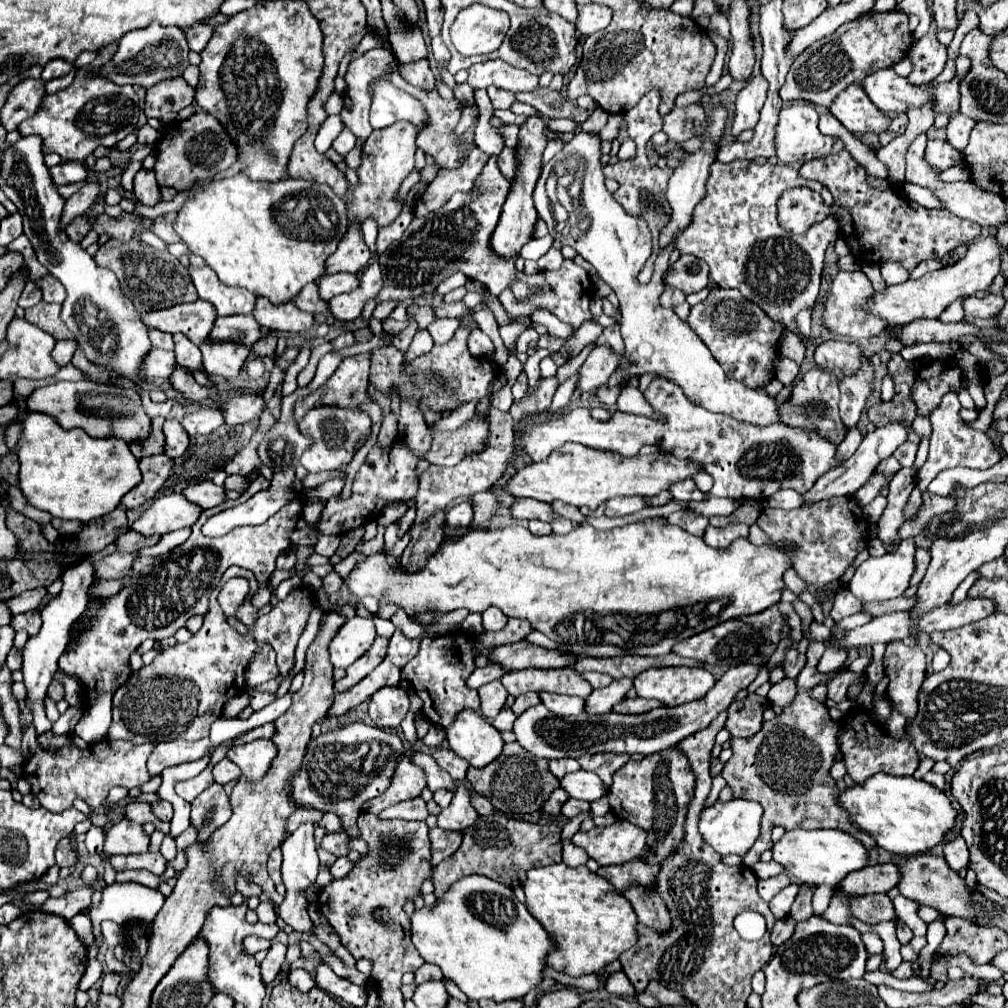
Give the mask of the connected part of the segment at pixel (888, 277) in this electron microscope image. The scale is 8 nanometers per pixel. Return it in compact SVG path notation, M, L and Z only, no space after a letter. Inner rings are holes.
M883 262L881 264L881 276L887 284L901 284L909 278L909 272L897 262Z

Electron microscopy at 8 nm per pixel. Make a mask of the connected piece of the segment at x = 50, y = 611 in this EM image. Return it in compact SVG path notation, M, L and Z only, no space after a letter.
M81 560L73 566L69 566L69 570L65 570L63 578L63 590L59 596L55 596L49 604L43 606L41 610L41 618L43 618L43 626L39 630L39 634L35 638L29 638L25 648L23 648L23 684L27 690L27 698L25 704L33 714L33 726L37 730L37 734L45 734L51 730L51 722L45 716L45 696L47 696L47 688L53 680L53 674L57 672L57 660L59 656L65 652L67 648L67 636L69 636L69 626L75 622L75 618L79 618L89 602L89 586L93 584L93 564L89 560Z

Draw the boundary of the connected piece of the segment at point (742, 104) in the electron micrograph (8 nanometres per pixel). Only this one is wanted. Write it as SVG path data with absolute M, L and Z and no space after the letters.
M755 76L739 94L735 118L731 122L731 138L737 138L743 130L755 130L759 122L759 110L767 98L767 82L761 76Z

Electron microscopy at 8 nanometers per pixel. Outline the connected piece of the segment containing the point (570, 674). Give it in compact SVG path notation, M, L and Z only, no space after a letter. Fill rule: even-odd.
M571 668L559 670L519 670L507 672L501 678L501 684L511 696L521 696L525 692L555 692L555 694L569 694L587 698L591 694L591 686L587 680L581 678L579 672Z

